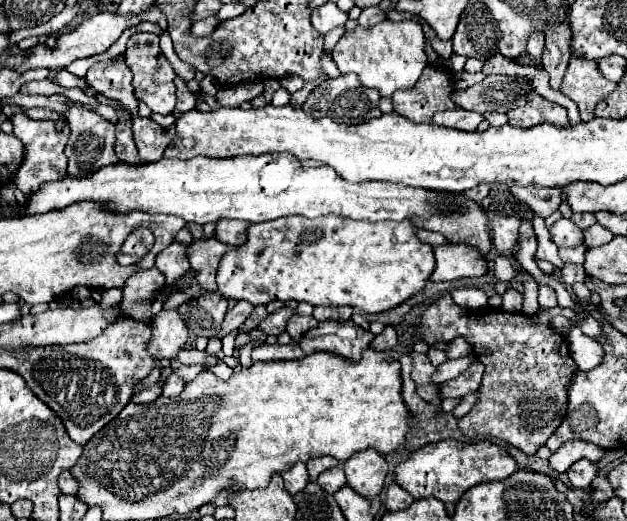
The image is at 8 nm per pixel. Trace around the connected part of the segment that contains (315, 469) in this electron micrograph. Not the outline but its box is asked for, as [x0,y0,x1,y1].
[307,456,341,482]

